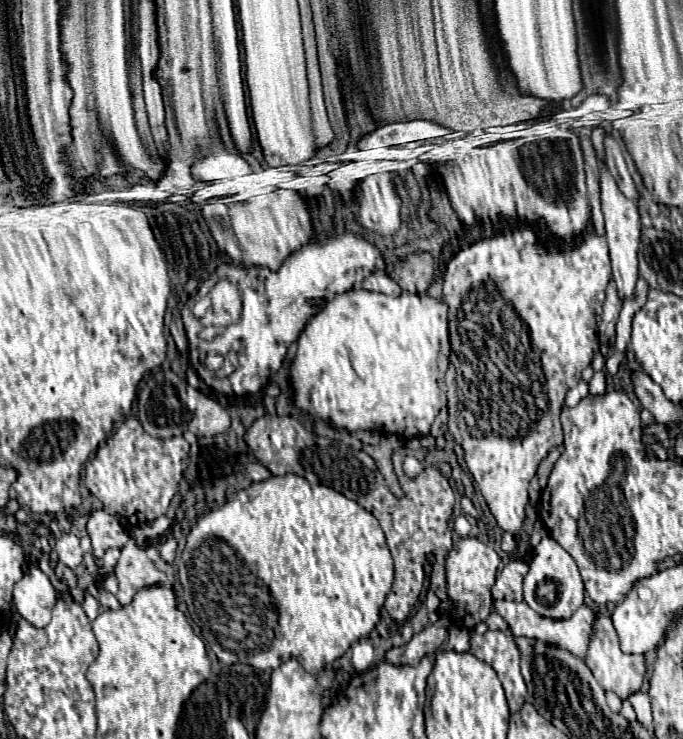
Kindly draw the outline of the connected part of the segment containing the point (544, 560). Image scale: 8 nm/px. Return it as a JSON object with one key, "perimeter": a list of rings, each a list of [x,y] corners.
{"perimeter":[[[544,536],[534,550],[530,572],[524,578],[524,602],[544,618],[566,620],[584,604],[584,584],[574,558],[550,536]]]}

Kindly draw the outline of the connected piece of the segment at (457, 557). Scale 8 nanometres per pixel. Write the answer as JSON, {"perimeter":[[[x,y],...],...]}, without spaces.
{"perimeter":[[[460,538],[454,548],[456,552],[450,552],[450,558],[446,558],[448,596],[454,604],[454,622],[458,622],[468,630],[474,630],[474,626],[484,622],[492,610],[494,602],[492,602],[490,588],[494,586],[496,570],[501,559],[491,546],[482,544],[476,538]]]}

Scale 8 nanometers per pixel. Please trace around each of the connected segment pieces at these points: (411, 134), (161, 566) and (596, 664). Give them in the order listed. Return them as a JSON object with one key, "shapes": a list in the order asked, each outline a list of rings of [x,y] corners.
{"shapes":[[[[412,120],[412,122],[398,122],[398,124],[386,124],[376,128],[374,132],[362,136],[356,140],[358,150],[366,148],[378,148],[378,146],[403,147],[408,142],[424,142],[424,140],[436,140],[436,138],[455,138],[462,133],[450,132],[448,128],[428,122],[428,120]]],[[[132,536],[130,542],[122,548],[114,574],[120,582],[116,598],[122,606],[128,606],[134,594],[138,594],[138,590],[144,590],[146,586],[160,584],[172,588],[174,582],[174,570],[170,564],[160,560],[158,548],[156,546],[140,548],[140,544],[136,544]]],[[[598,618],[596,620],[594,634],[590,638],[590,648],[588,648],[588,654],[586,654],[584,660],[586,660],[586,666],[590,666],[594,678],[598,680],[598,684],[604,690],[616,692],[622,700],[626,700],[630,694],[634,694],[634,692],[638,692],[642,688],[644,674],[646,674],[644,656],[628,656],[628,654],[624,654],[620,650],[618,636],[616,636],[616,630],[614,630],[610,618]]]]}

